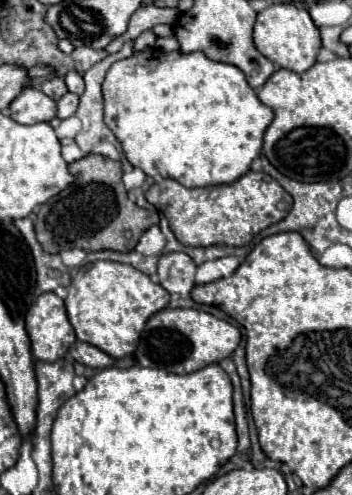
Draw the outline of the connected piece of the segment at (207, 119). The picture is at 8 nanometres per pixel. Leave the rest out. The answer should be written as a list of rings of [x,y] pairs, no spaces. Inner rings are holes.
[[[144,49],[138,51],[134,55],[130,55],[128,59],[116,61],[108,73],[106,79],[102,83],[102,93],[104,93],[104,121],[110,127],[110,131],[116,135],[116,139],[120,141],[126,159],[142,169],[146,175],[154,177],[156,173],[168,179],[174,179],[178,183],[182,183],[184,187],[214,187],[214,185],[224,185],[224,183],[234,183],[238,177],[242,177],[244,173],[250,171],[252,161],[260,155],[262,151],[262,137],[264,131],[268,129],[268,125],[274,119],[274,111],[270,107],[266,107],[264,103],[260,103],[260,99],[256,97],[254,89],[248,85],[244,73],[234,67],[234,65],[226,65],[226,63],[218,63],[208,59],[204,53],[182,53],[182,51],[172,51],[172,53],[162,53],[158,49]]]

